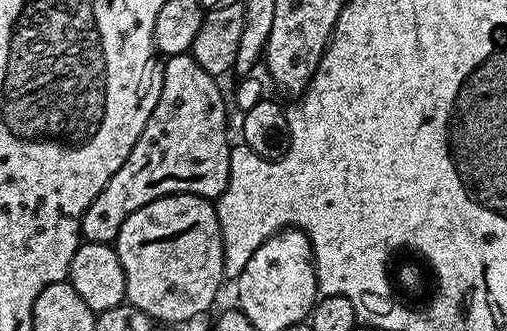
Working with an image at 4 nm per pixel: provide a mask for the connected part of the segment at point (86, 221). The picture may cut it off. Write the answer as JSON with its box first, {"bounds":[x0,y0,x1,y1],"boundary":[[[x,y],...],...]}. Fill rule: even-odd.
{"bounds":[81,53,232,244],"boundary":[[[190,53],[186,55],[168,55],[161,67],[163,73],[163,84],[161,85],[161,97],[157,97],[157,105],[153,109],[153,113],[149,117],[149,121],[145,125],[145,129],[141,133],[141,137],[137,141],[137,145],[133,145],[133,149],[129,153],[129,157],[125,161],[125,165],[121,165],[121,169],[117,169],[117,173],[113,173],[113,177],[105,185],[105,189],[101,189],[101,193],[89,205],[89,209],[83,215],[81,224],[81,235],[88,243],[109,243],[114,244],[116,237],[119,235],[121,225],[134,211],[141,209],[145,205],[149,205],[153,201],[157,201],[166,195],[200,195],[203,199],[212,201],[218,200],[223,190],[227,188],[229,181],[229,173],[231,172],[231,152],[232,144],[227,144],[227,107],[229,111],[229,103],[223,100],[223,91],[219,88],[220,80],[216,76],[205,73],[205,69],[201,69],[201,65],[197,65],[197,61]]]}

